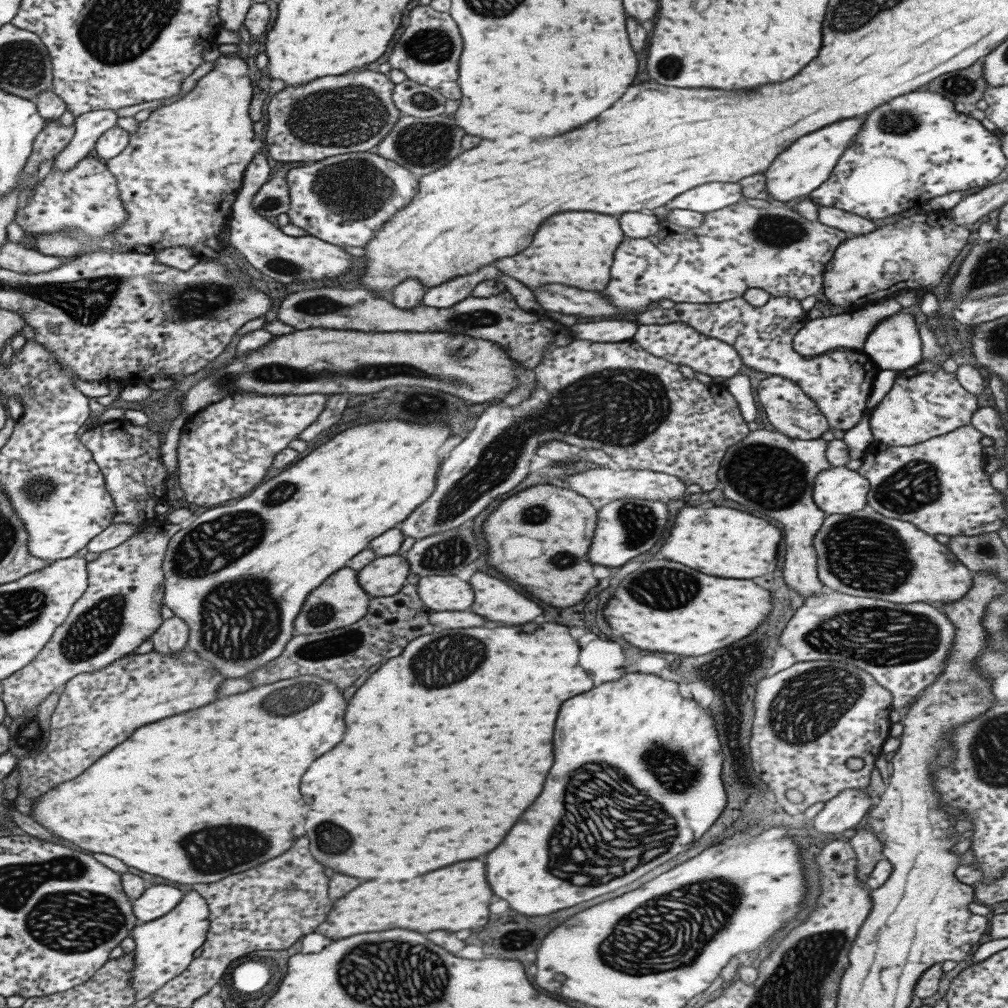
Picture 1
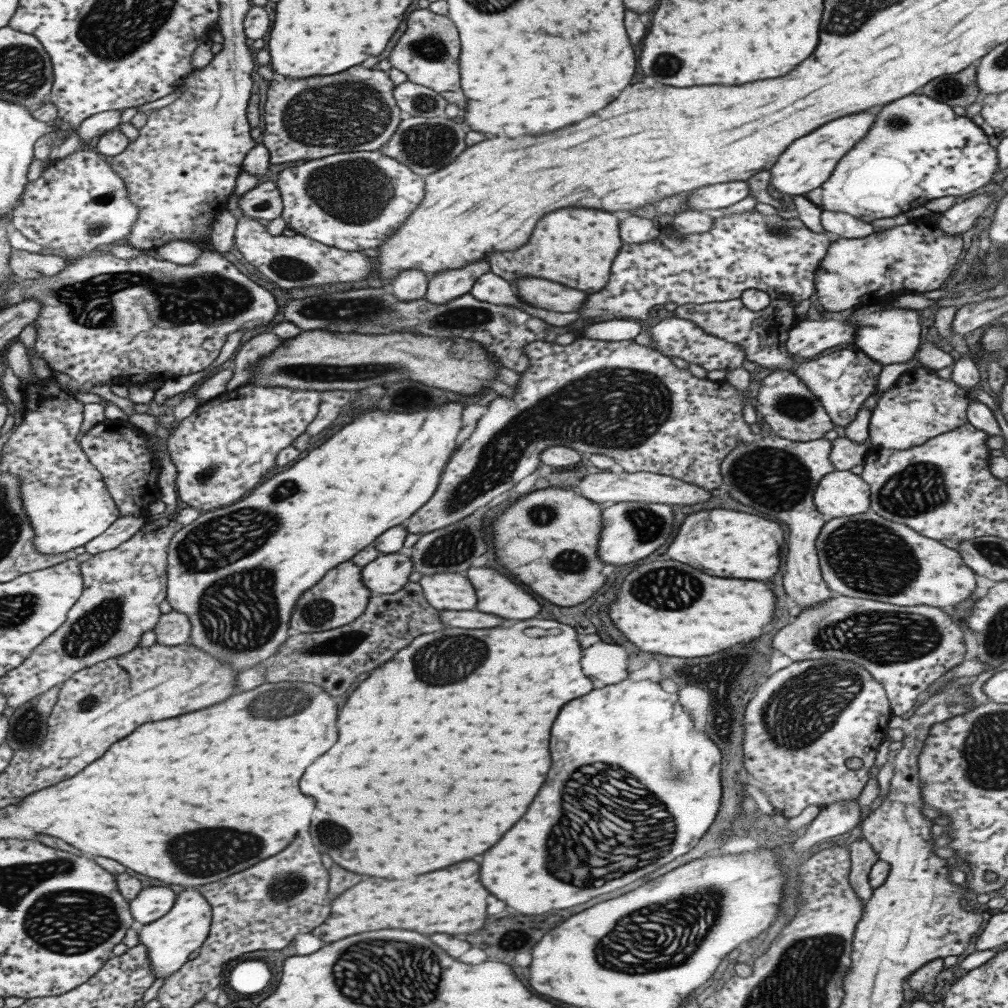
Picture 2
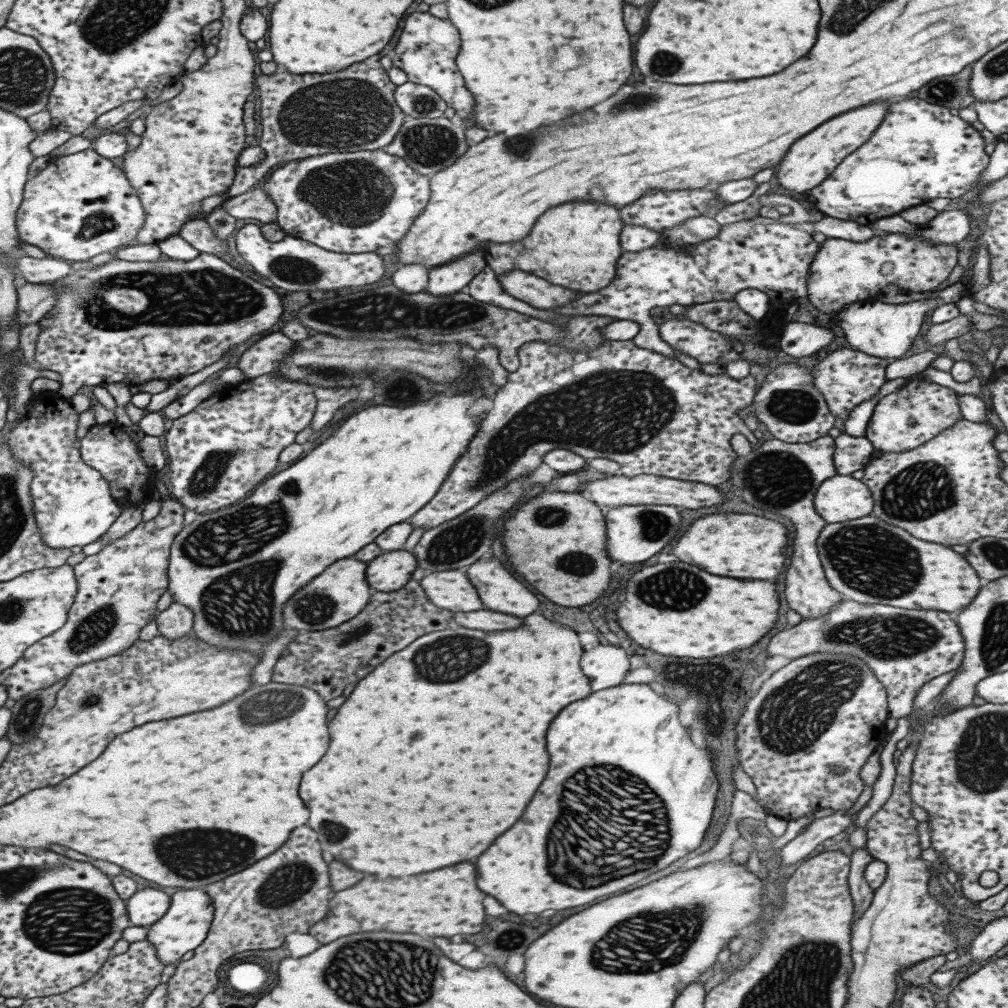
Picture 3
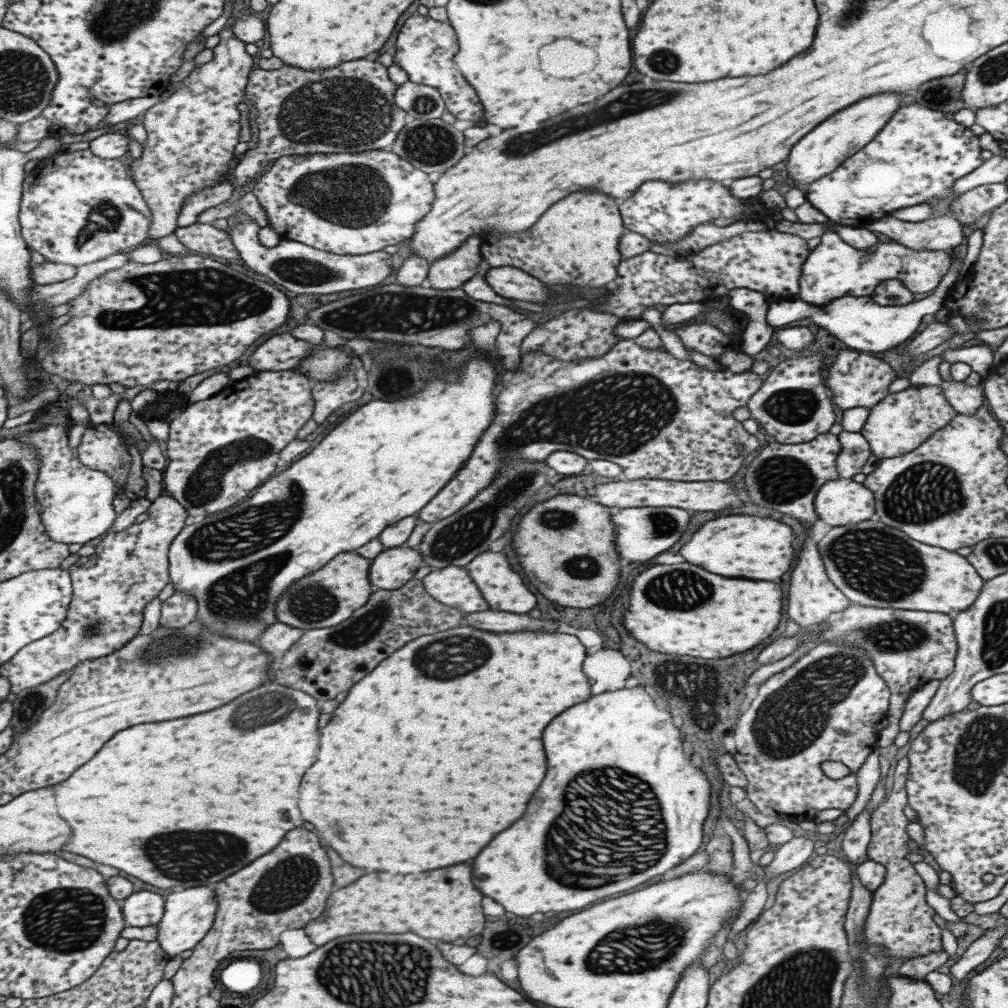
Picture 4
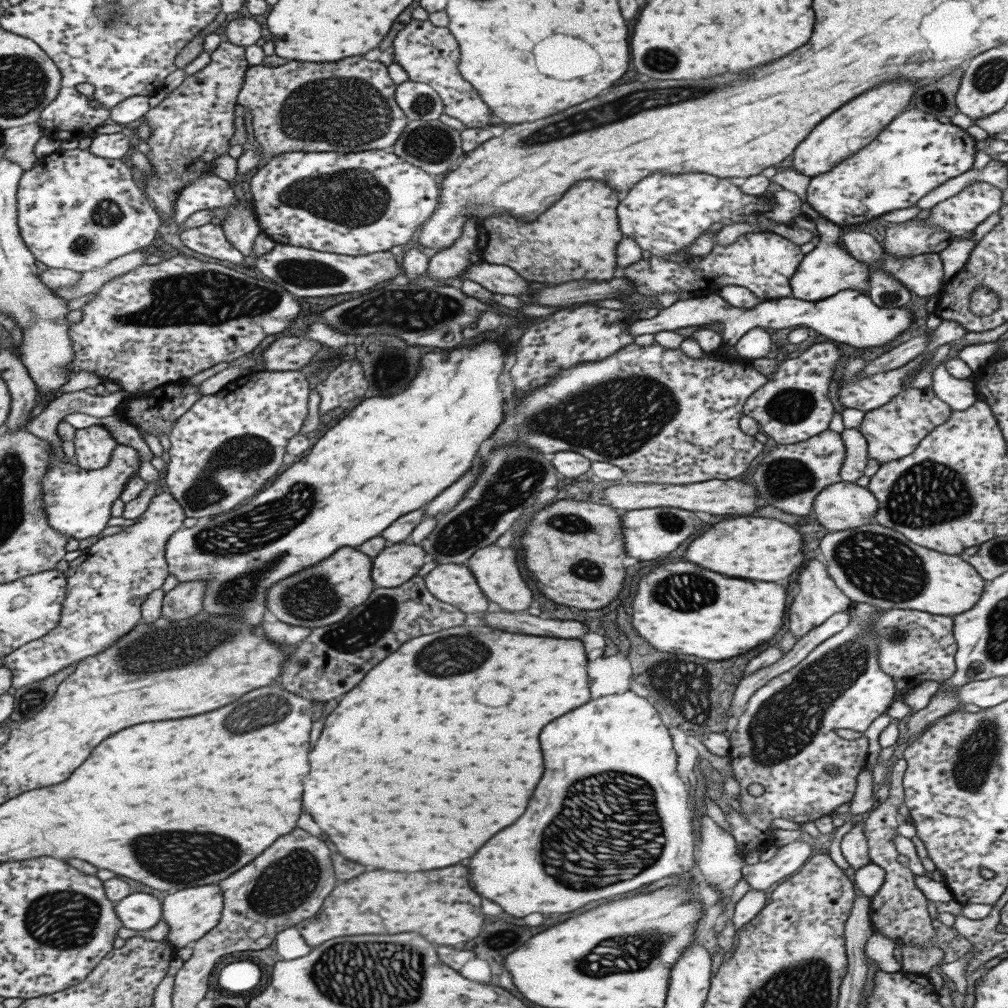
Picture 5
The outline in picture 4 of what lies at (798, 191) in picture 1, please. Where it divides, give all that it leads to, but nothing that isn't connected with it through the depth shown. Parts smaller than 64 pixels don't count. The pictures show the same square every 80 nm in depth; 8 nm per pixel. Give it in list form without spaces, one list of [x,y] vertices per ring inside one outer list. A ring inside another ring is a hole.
[[[877,94],[866,96],[864,99],[850,104],[840,112],[829,116],[815,128],[805,133],[789,151],[786,156],[785,170],[793,187],[805,189],[806,186],[828,175],[836,166],[839,166],[854,152],[863,148],[889,121],[893,112],[900,107],[903,96],[901,94]]]

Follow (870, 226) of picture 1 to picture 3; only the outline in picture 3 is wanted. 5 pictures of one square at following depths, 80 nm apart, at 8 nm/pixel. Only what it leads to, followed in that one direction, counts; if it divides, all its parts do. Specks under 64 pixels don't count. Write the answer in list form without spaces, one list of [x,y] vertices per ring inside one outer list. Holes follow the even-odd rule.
[[[823,215],[819,221],[814,224],[796,224],[794,228],[805,229],[811,233],[813,230],[821,232],[826,237],[835,237],[855,242],[865,242],[873,236],[873,232],[868,225],[861,225],[851,220],[839,220]]]

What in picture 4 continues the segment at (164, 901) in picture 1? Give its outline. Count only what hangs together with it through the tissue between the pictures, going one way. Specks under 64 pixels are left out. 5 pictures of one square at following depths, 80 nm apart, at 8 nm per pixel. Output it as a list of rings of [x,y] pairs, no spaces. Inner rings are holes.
[[[151,891],[132,892],[120,901],[125,926],[153,926],[161,920],[164,899]]]

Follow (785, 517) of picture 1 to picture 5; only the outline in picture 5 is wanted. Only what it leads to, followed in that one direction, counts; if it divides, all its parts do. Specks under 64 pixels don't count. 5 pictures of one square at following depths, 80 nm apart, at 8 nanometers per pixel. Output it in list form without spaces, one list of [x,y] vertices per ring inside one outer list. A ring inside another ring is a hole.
[[[827,428],[807,440],[776,445],[755,466],[751,482],[757,496],[765,504],[797,516],[810,515],[815,496],[826,486],[840,481],[839,471],[844,458],[844,444],[840,434]],[[809,560],[807,566],[799,572],[797,578],[797,594],[793,596],[793,604],[789,606],[789,632],[795,640],[799,640],[809,629],[815,629],[828,616],[838,612],[846,612],[852,603],[838,589],[837,585],[829,578],[826,570],[817,560]]]

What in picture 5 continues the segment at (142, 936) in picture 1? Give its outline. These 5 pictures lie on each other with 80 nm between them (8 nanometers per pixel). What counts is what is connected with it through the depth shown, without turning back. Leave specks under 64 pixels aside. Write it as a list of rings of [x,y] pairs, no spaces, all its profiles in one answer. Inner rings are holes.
[[[218,883],[182,888],[163,898],[161,903],[162,918],[169,928],[165,935],[165,941],[170,947],[183,948],[189,942],[199,940],[206,932],[209,932],[220,919],[223,897]]]

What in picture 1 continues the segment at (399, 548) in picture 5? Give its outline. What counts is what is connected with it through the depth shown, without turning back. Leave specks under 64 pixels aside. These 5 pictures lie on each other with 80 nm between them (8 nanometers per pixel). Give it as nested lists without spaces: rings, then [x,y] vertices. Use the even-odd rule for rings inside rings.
[[[404,556],[376,557],[357,571],[357,582],[369,598],[393,596],[406,582],[409,571]]]

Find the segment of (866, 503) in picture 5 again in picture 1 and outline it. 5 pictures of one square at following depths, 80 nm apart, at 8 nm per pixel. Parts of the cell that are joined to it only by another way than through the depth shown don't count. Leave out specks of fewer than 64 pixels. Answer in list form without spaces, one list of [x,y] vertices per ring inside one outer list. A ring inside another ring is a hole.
[[[830,466],[819,472],[812,488],[813,502],[827,515],[849,514],[866,505],[868,482],[845,466]]]

